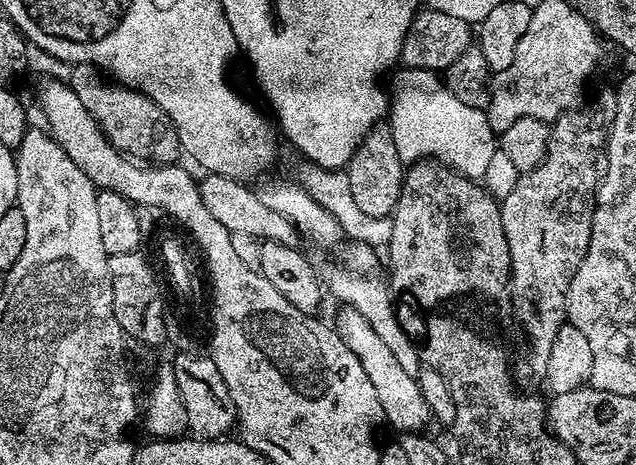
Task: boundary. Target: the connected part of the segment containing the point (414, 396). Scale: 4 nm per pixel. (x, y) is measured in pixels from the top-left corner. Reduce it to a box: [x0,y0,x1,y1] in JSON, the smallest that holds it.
[334,306,430,433]

